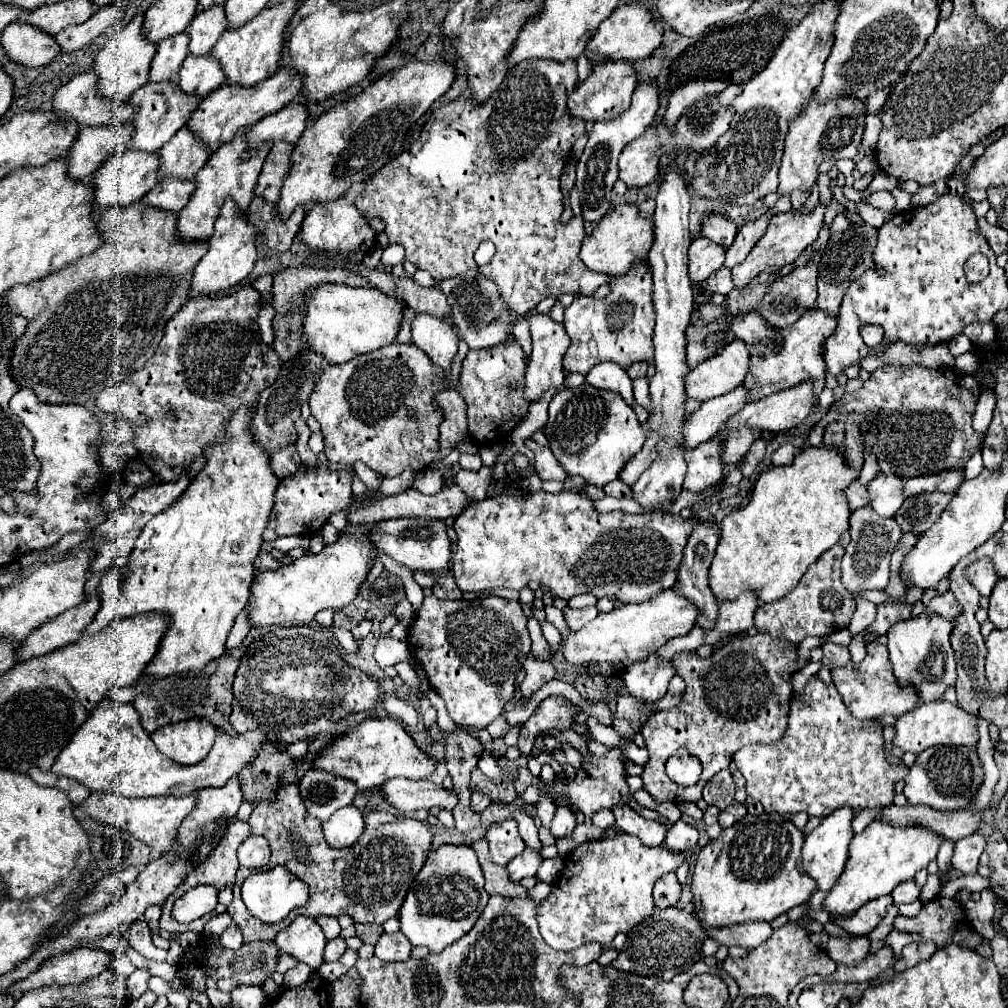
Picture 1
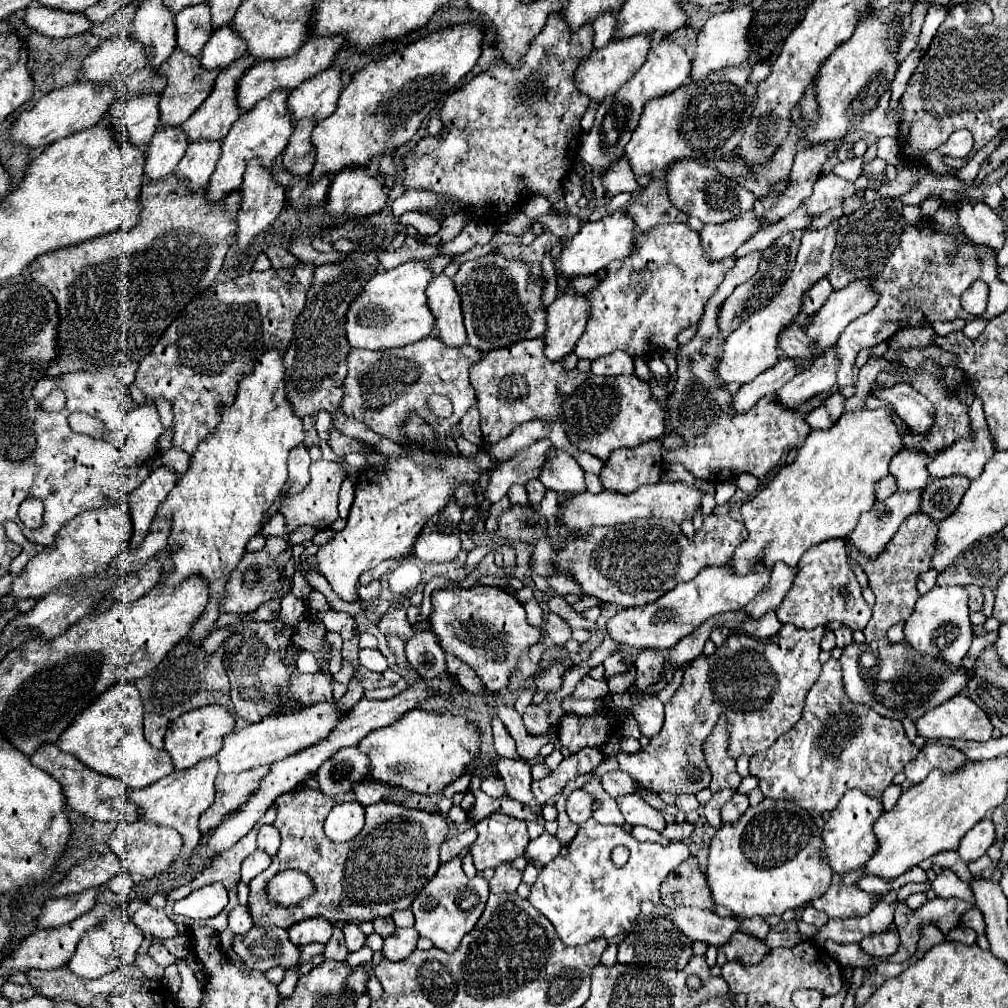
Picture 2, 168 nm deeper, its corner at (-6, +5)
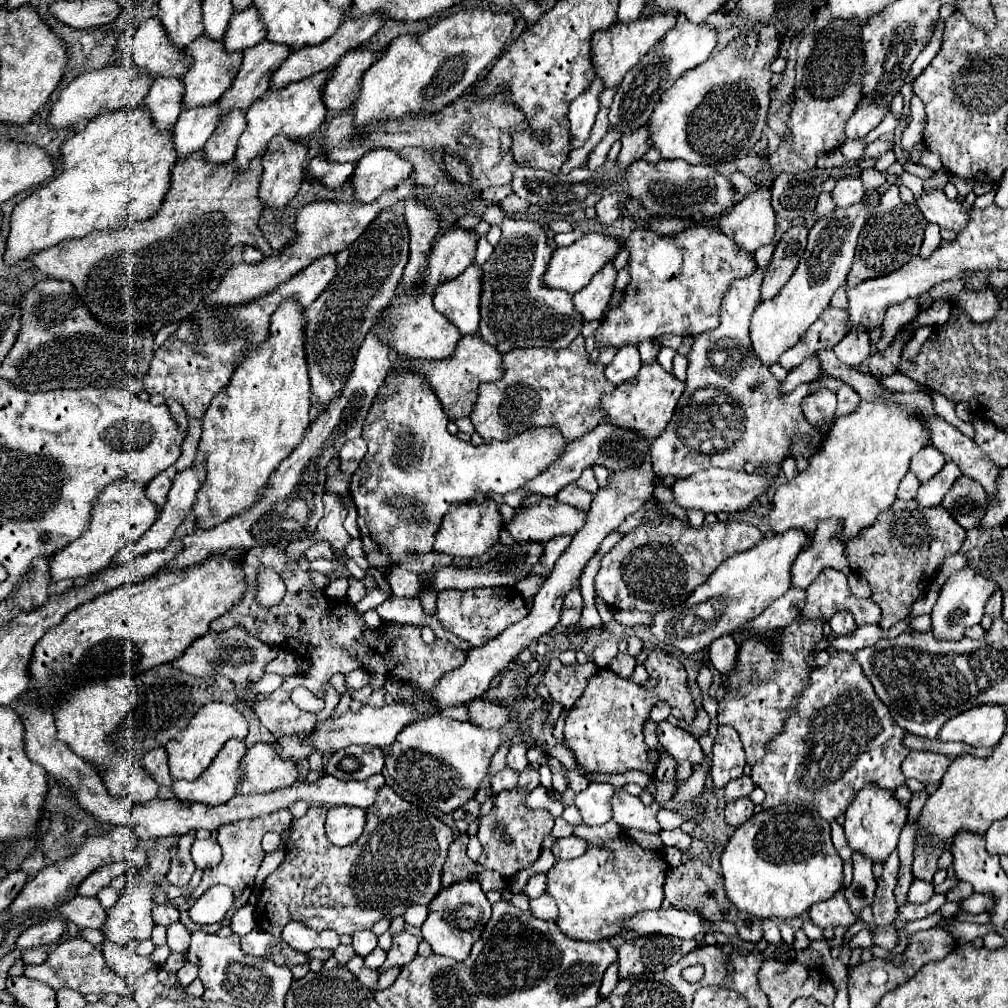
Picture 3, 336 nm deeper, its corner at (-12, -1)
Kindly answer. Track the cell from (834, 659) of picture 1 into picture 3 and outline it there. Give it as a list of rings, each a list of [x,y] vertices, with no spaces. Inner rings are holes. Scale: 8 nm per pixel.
[[[843,610],[835,612],[835,616],[829,620],[829,626],[837,636],[847,636],[847,634],[851,634],[851,630],[855,630],[853,616],[849,612],[843,612]]]

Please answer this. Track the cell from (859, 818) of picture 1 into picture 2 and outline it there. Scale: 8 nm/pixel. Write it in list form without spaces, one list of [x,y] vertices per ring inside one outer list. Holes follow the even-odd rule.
[[[891,784],[891,786],[885,790],[883,798],[881,798],[881,802],[883,802],[883,810],[891,810],[891,808],[897,804],[899,796],[901,796],[901,786]]]

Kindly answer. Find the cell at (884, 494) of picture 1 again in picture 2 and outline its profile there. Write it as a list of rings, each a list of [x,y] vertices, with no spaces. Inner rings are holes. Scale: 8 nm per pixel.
[[[901,450],[895,454],[889,462],[889,474],[895,478],[897,490],[909,492],[909,490],[923,490],[927,482],[931,480],[927,474],[929,458],[925,454]]]

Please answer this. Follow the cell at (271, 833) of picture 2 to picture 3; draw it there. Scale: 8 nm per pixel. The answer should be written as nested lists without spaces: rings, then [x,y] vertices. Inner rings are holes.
[[[267,832],[263,836],[263,844],[261,846],[263,846],[265,852],[273,852],[273,850],[279,848],[279,844],[281,844],[281,836],[277,832]]]

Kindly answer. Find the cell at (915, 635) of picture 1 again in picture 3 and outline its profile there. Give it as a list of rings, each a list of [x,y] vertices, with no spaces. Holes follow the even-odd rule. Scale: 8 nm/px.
[[[969,564],[965,568],[961,568],[959,572],[951,574],[947,578],[947,582],[943,584],[941,594],[939,594],[935,608],[931,612],[935,636],[939,640],[961,640],[965,628],[981,622],[983,612],[985,612],[985,602],[997,590],[999,588],[995,588],[995,584],[991,584],[991,580],[987,580],[987,576],[983,576],[977,568],[973,568]]]

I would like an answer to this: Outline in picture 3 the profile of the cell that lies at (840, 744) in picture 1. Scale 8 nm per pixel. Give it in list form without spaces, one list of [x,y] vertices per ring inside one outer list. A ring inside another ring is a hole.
[[[837,652],[823,668],[811,670],[811,680],[795,704],[795,712],[783,724],[783,732],[767,742],[767,752],[761,762],[753,766],[753,782],[767,794],[761,804],[765,810],[779,806],[783,802],[807,804],[813,806],[827,822],[833,822],[837,816],[845,814],[847,806],[855,794],[869,782],[879,784],[887,790],[895,790],[905,782],[901,772],[901,762],[909,754],[903,746],[903,728],[891,720],[887,706],[877,698],[873,684],[863,676],[855,656],[851,652]],[[809,762],[809,788],[803,786],[803,768]]]

